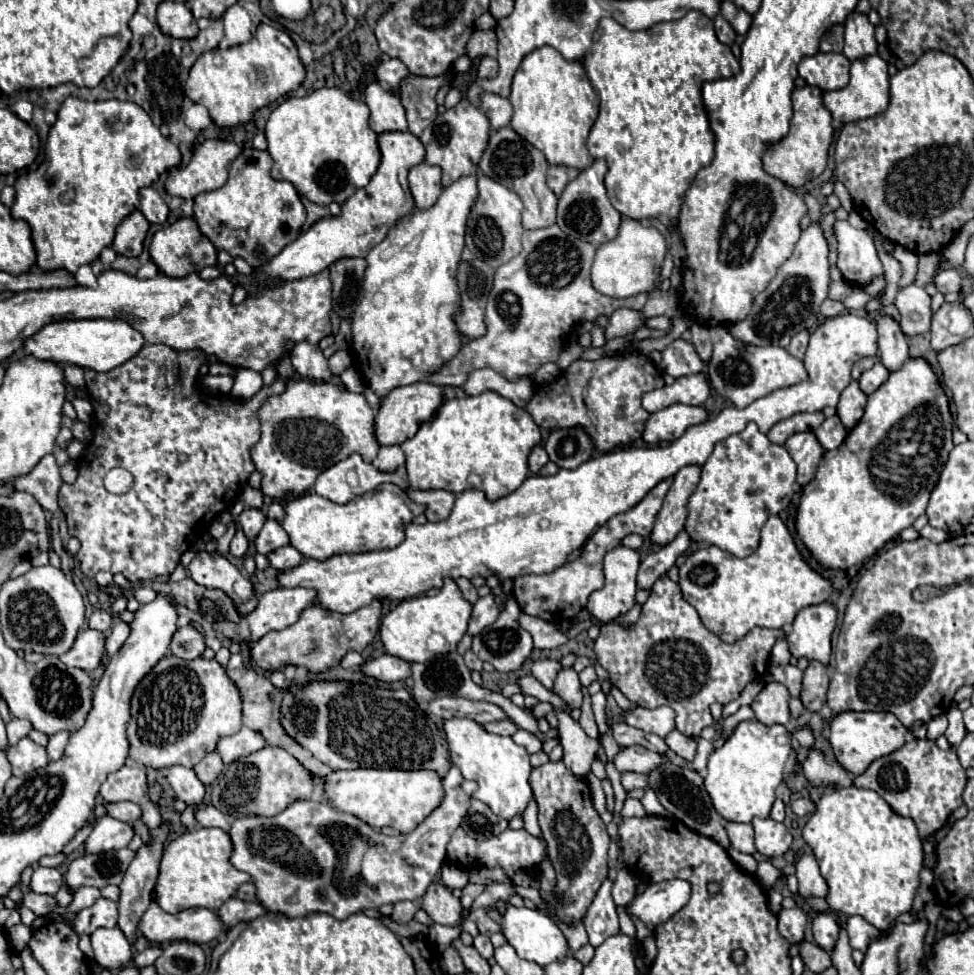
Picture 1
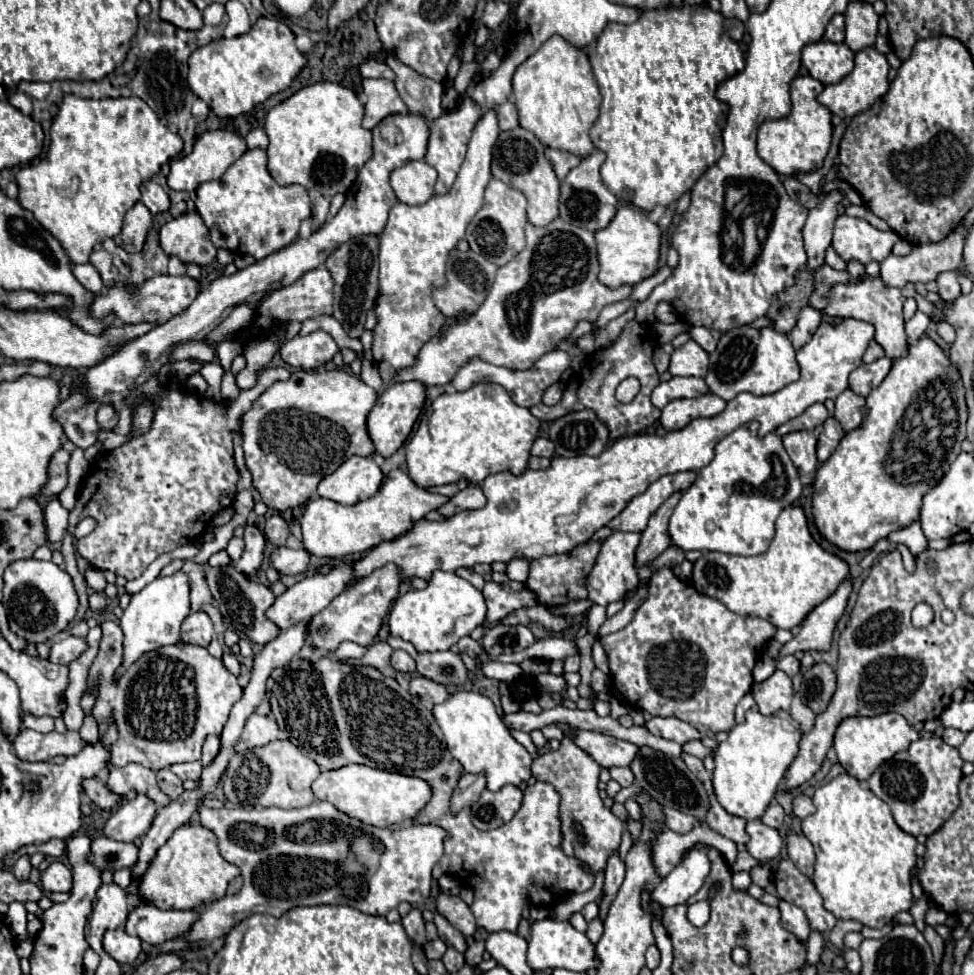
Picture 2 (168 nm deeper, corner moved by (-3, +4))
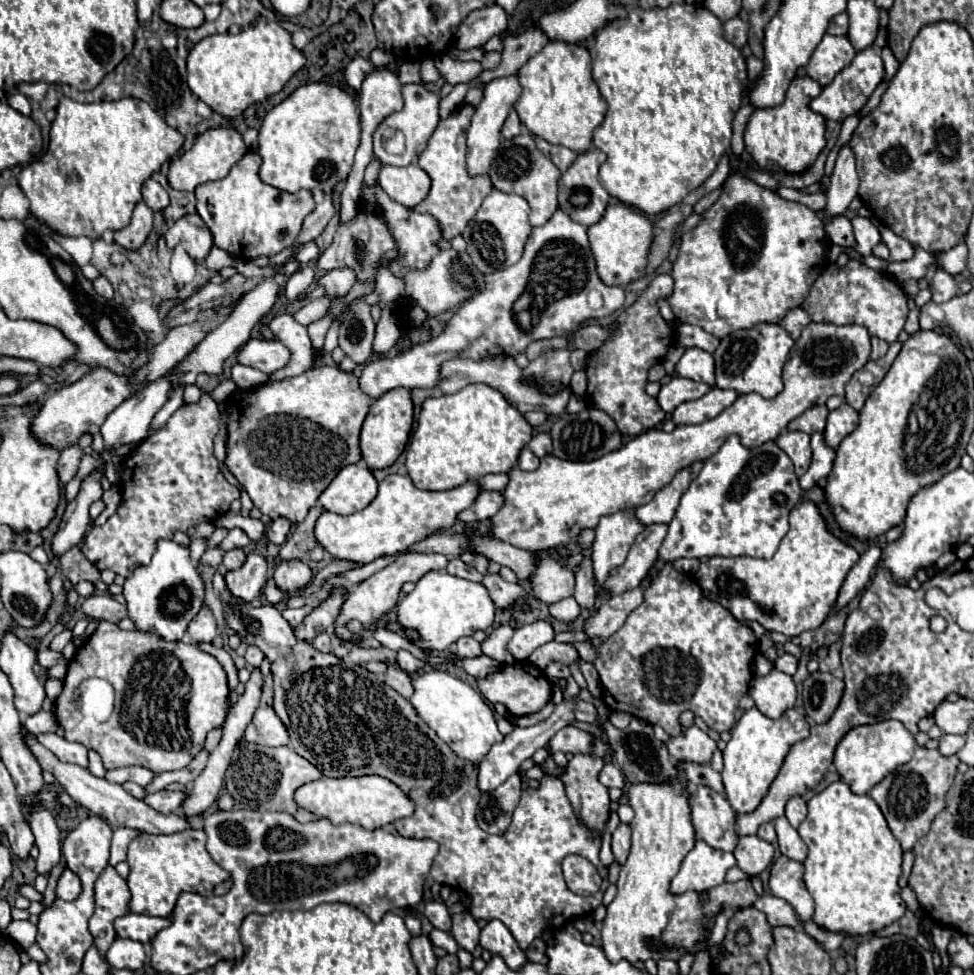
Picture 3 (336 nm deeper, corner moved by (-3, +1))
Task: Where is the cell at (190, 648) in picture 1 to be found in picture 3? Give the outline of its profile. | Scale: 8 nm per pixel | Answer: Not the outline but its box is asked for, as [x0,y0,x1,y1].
[188,606,216,644]

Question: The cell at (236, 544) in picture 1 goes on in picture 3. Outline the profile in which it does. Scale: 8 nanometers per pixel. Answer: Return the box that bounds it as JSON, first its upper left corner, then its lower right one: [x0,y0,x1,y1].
[222,548,246,570]

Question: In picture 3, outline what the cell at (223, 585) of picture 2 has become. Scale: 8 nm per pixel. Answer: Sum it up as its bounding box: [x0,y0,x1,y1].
[226,598,608,950]

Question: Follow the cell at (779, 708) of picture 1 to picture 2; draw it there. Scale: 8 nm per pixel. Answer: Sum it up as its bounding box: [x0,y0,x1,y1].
[750,671,792,715]

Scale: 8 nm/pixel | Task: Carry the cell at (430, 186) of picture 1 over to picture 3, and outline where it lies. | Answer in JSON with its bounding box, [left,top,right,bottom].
[378,164,430,208]

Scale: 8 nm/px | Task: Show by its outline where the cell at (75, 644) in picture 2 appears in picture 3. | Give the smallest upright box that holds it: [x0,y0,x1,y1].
[38,650,62,670]

